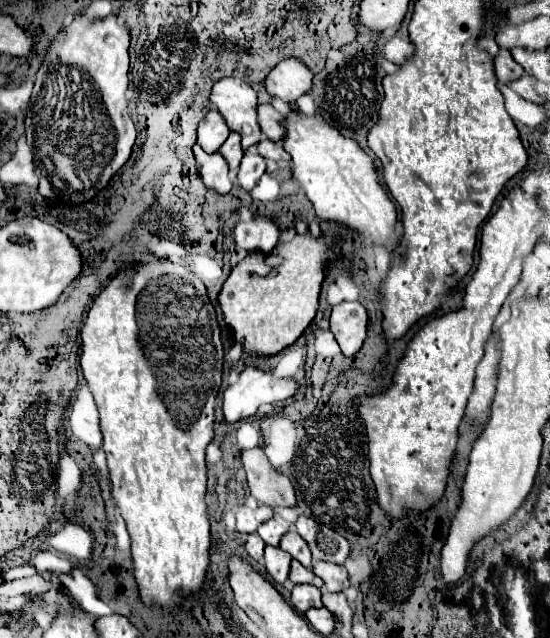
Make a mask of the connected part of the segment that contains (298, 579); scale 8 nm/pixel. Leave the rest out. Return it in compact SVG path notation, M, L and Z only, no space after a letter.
M297 560L291 562L289 582L293 582L293 584L313 584L313 586L317 586L317 588L323 586L323 580L321 580L319 576L315 576L313 570L305 568L305 566L303 566L301 562L297 562Z

